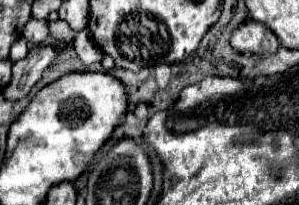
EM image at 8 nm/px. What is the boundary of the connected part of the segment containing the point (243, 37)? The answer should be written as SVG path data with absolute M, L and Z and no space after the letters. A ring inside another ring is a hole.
M249 20L247 24L239 26L233 32L231 46L237 52L249 52L255 56L269 56L269 54L277 54L279 40L267 26L263 26L261 22Z

